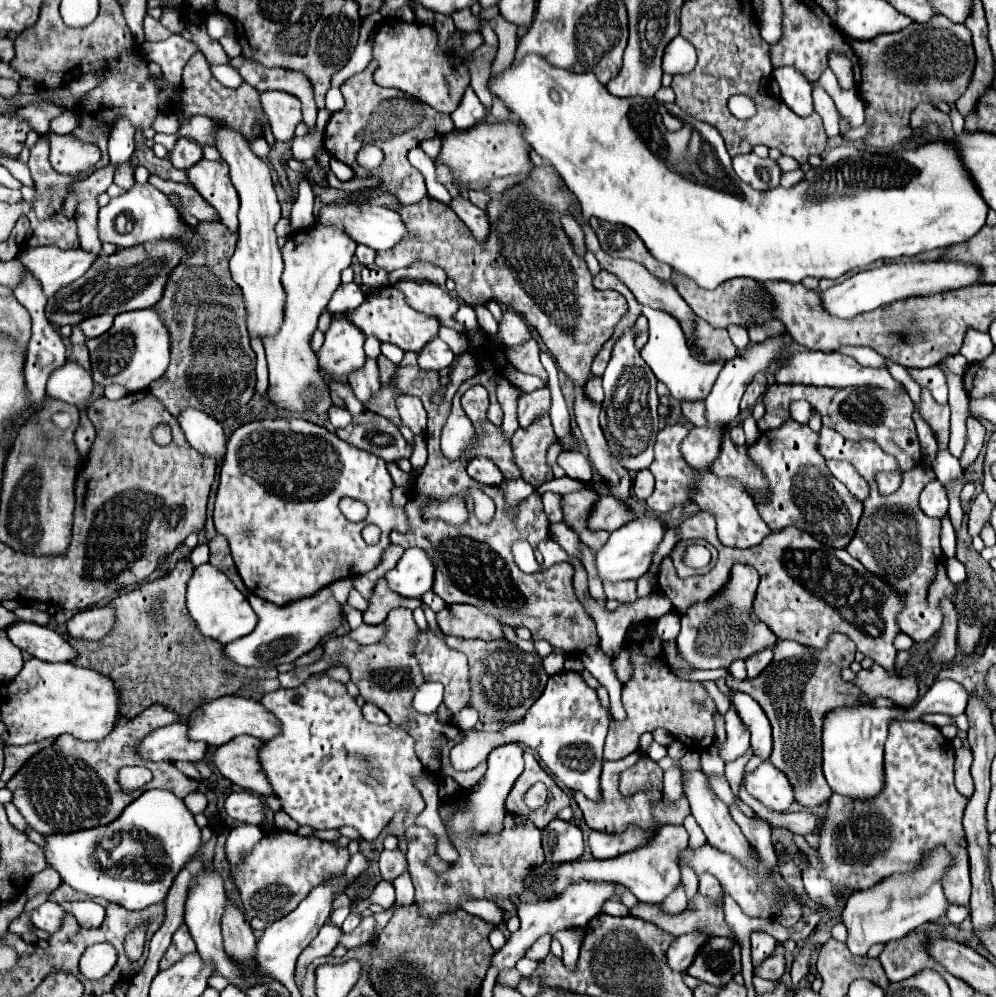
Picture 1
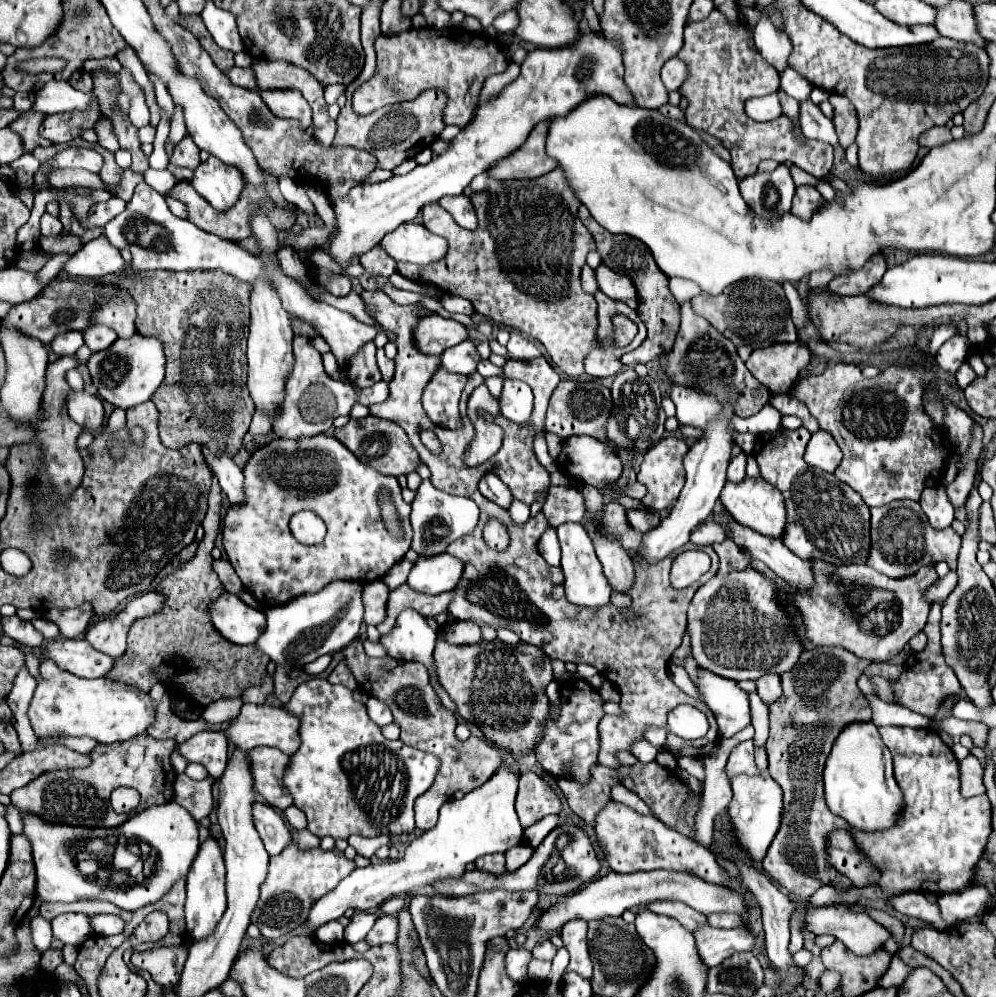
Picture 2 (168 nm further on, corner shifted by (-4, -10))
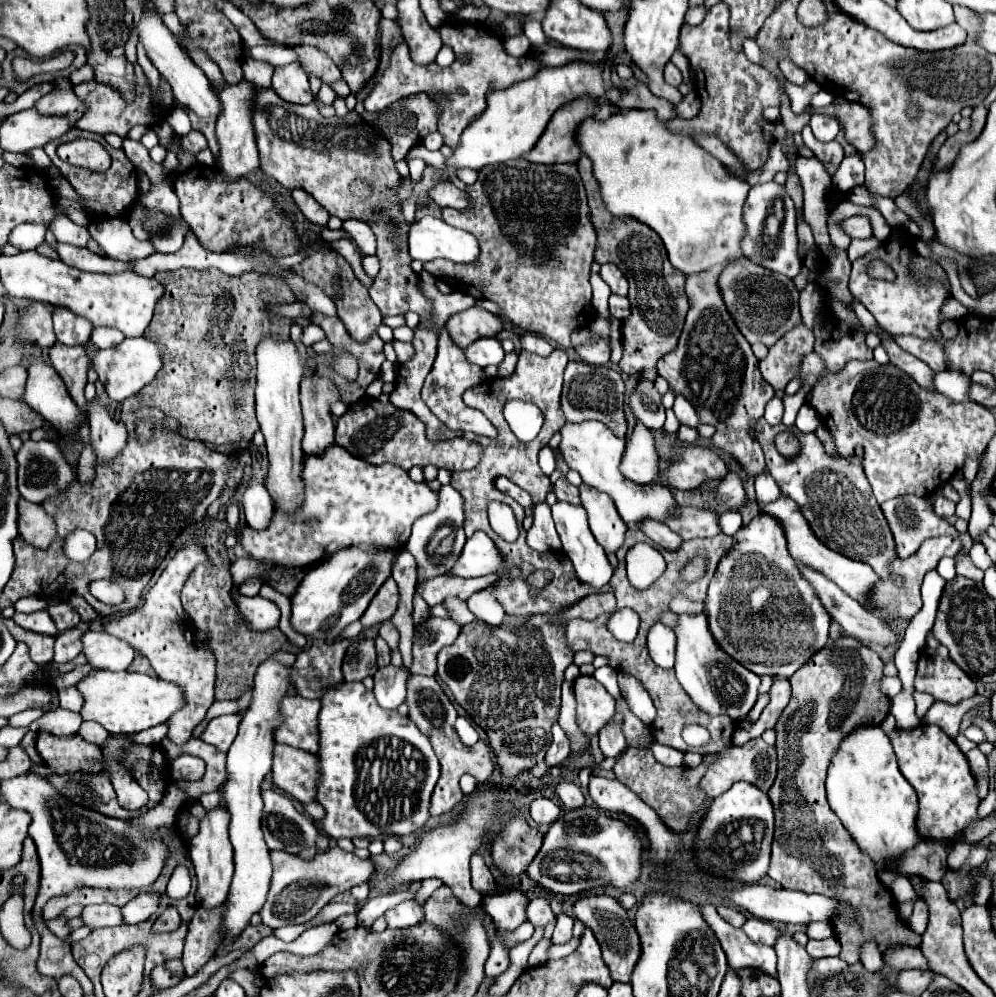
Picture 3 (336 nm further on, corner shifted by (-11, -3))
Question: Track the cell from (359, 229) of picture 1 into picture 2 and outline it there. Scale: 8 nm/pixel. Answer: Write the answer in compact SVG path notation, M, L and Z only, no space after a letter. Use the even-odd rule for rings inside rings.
M405 222L393 232L385 234L379 246L397 262L413 264L431 264L445 256L447 240L431 234L423 224Z

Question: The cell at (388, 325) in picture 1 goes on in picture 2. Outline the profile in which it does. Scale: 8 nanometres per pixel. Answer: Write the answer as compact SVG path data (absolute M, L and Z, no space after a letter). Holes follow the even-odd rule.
M439 314L419 318L417 326L413 328L413 342L417 350L433 356L441 356L443 350L467 340L467 336L469 332L463 324L443 318Z

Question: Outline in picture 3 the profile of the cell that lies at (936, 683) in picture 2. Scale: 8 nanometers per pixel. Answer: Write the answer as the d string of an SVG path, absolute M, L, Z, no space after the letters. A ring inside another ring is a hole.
M924 649L918 661L916 691L930 693L938 701L958 703L976 695L976 683L950 659L948 649Z

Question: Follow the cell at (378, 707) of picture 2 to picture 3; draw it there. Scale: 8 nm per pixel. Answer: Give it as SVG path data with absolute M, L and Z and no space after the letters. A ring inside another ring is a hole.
M382 667L374 673L374 697L380 707L396 709L406 699L406 671L404 667Z

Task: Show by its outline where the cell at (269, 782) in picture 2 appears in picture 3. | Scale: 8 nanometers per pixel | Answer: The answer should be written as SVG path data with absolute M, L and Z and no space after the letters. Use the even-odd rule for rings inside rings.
M276 745L272 773L274 783L290 797L304 805L316 801L316 779L320 779L320 771L316 771L316 755L288 745Z

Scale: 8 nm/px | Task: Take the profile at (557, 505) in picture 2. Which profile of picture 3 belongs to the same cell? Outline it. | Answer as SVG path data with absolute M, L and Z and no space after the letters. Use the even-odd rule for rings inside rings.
M560 477L554 483L554 493L560 501L568 501L572 505L580 505L580 497L578 497L578 487L572 487L564 477Z

